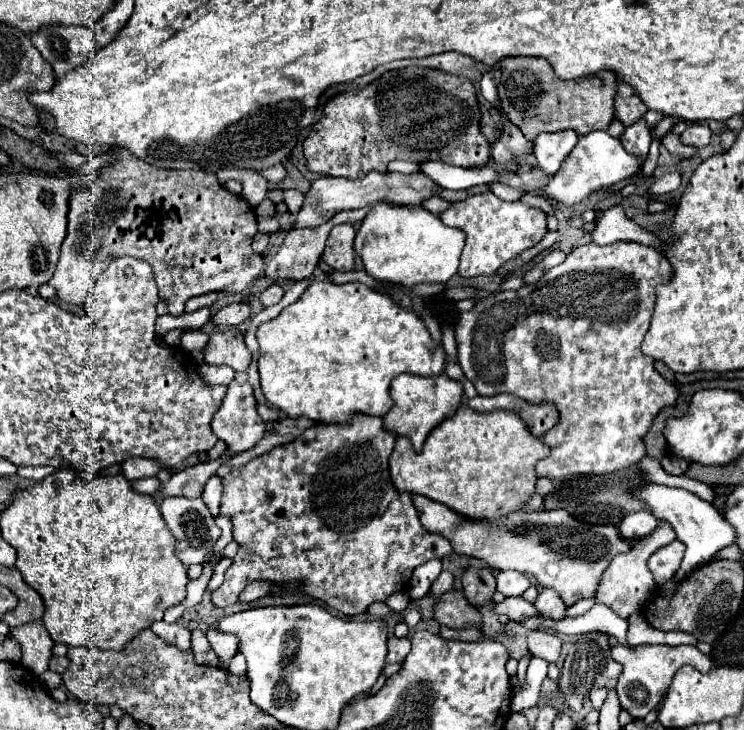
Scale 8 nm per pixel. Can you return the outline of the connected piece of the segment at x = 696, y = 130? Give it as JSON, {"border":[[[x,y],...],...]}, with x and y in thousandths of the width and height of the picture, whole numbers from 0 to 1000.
{"border":[[[929,171],[915,185],[915,193],[934,201],[948,201],[956,196],[956,177],[950,171]]]}

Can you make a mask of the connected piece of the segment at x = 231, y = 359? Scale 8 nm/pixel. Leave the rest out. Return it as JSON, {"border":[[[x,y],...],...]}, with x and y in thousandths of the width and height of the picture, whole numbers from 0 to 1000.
{"border":[[[319,448],[292,453],[284,459],[276,481],[276,495],[281,500],[308,500],[316,508],[332,508],[337,500],[337,481],[329,473],[329,464]]]}

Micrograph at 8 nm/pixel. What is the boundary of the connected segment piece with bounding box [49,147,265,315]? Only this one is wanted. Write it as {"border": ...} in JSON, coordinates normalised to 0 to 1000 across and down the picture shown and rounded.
{"border":[[[149,201],[149,207],[155,207],[157,221],[149,229],[136,229],[133,232],[133,242],[130,248],[117,256],[117,259],[101,259],[95,264],[95,275],[93,275],[93,311],[90,311],[90,325],[82,333],[82,349],[79,349],[79,360],[77,368],[71,374],[71,379],[66,382],[66,390],[74,393],[77,407],[82,412],[95,410],[95,415],[106,415],[106,407],[112,407],[112,399],[101,399],[101,388],[112,388],[112,377],[106,377],[106,371],[128,371],[128,366],[138,366],[138,360],[144,360],[144,355],[160,355],[168,349],[184,352],[184,355],[195,355],[198,360],[203,360],[206,374],[208,374],[208,385],[211,385],[211,396],[214,396],[214,407],[219,412],[224,412],[230,418],[230,432],[243,432],[249,412],[259,404],[270,404],[270,401],[281,401],[281,399],[294,399],[294,401],[321,401],[327,399],[335,388],[340,388],[345,379],[351,379],[353,374],[353,352],[345,349],[337,341],[337,327],[345,319],[345,300],[340,292],[340,284],[324,270],[324,267],[313,267],[308,264],[286,237],[278,234],[265,234],[265,232],[214,232],[206,229],[200,223],[195,223],[192,218],[181,215],[176,207],[165,204],[165,201]]]}

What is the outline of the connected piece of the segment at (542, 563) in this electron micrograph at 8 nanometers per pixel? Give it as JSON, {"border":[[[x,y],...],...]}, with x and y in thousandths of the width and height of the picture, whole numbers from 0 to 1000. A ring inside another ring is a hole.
{"border":[[[552,675],[552,684],[569,722],[595,733],[612,758],[641,763],[668,782],[692,779],[706,788],[719,788],[727,804],[746,804],[762,832],[781,818],[797,818],[819,768],[848,752],[843,738],[832,736],[829,722],[781,716],[759,697],[724,703],[695,700],[671,714],[636,714],[577,681]]]}

